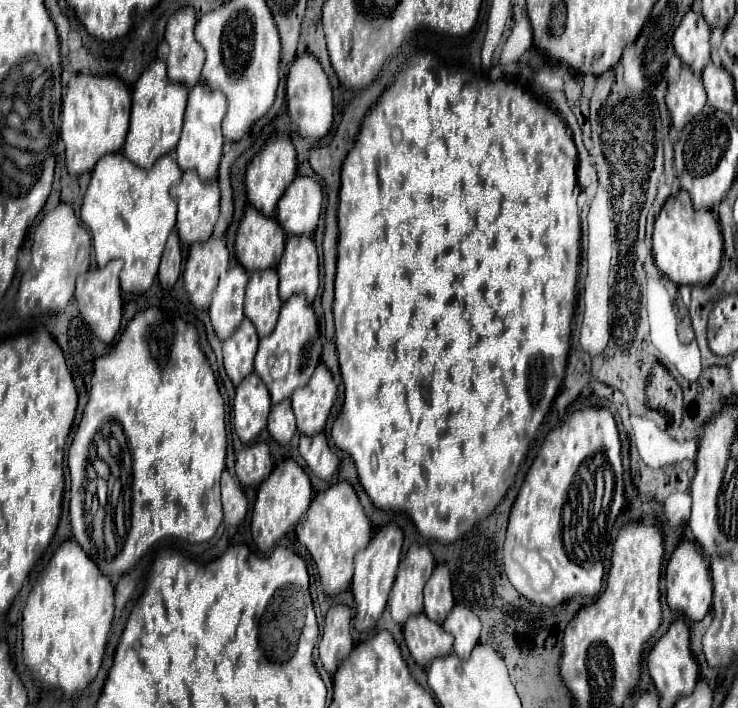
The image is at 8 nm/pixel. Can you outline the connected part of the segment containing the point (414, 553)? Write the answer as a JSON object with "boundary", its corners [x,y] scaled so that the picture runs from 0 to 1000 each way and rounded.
{"boundary":[[[560,767],[541,798],[530,840],[530,871],[546,883],[554,869],[573,863],[573,829],[589,804],[589,790],[581,773]]]}

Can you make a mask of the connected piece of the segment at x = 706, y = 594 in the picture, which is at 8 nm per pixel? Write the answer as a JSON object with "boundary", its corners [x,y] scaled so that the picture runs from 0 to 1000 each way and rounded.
{"boundary":[[[923,764],[917,770],[901,804],[901,821],[904,821],[904,852],[912,863],[928,866],[939,877],[950,877],[958,869],[963,857],[963,832],[966,832],[961,812],[961,790],[953,787],[942,764]]]}

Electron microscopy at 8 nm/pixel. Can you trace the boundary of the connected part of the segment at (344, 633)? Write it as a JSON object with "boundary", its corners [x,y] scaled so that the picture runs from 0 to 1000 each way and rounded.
{"boundary":[[[457,852],[440,869],[438,897],[432,905],[432,931],[446,953],[454,951],[459,934],[470,928],[476,917],[476,860],[467,852]]]}

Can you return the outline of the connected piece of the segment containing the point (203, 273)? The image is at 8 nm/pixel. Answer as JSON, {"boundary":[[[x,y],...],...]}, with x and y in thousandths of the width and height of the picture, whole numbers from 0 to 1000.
{"boundary":[[[283,335],[283,340],[262,343],[256,349],[248,400],[256,417],[256,425],[267,436],[283,436],[286,414],[294,405],[297,388],[308,380],[310,355],[305,338]]]}

